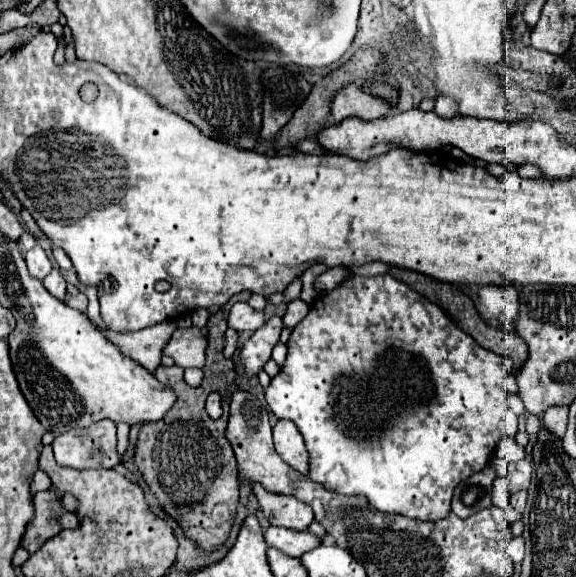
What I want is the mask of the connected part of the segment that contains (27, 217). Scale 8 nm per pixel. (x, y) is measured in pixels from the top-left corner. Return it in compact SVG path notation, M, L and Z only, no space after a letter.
M22 207L21 210L21 218L27 228L27 230L36 238L40 240L44 240L47 237L43 234L43 232L37 226L34 218L31 214L26 210L26 208Z

